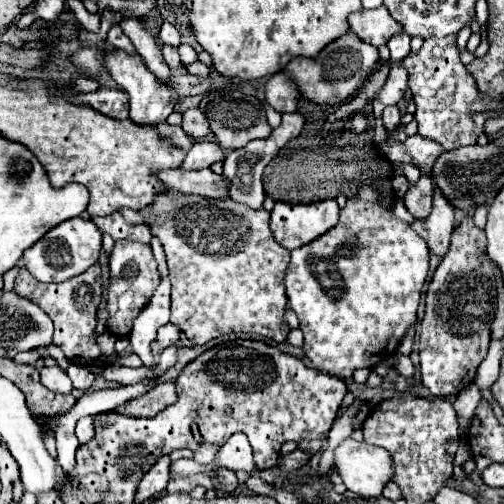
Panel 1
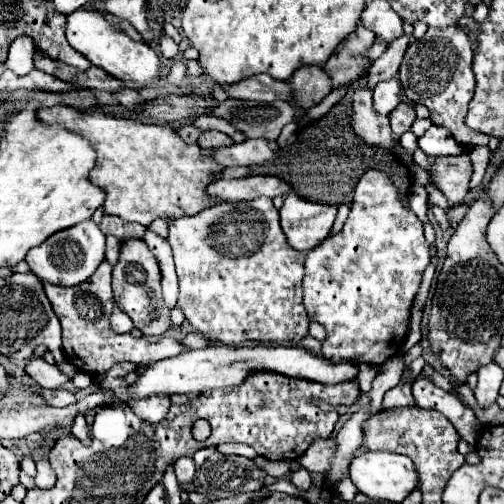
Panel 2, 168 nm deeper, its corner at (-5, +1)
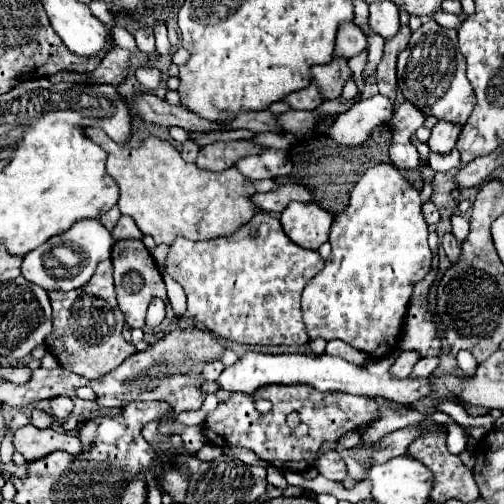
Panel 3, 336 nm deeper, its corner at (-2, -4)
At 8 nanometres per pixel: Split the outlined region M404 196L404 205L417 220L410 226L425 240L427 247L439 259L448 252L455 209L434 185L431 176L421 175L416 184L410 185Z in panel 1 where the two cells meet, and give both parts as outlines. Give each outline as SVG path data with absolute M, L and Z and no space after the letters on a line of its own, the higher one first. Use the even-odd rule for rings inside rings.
M421 175L416 184L410 185L404 196L404 205L410 214L421 220L432 212L434 181L431 176Z
M434 185L432 212L425 219L417 219L410 226L425 240L427 247L439 259L448 252L451 235L456 224L453 222L455 209L449 200L443 196L439 187Z

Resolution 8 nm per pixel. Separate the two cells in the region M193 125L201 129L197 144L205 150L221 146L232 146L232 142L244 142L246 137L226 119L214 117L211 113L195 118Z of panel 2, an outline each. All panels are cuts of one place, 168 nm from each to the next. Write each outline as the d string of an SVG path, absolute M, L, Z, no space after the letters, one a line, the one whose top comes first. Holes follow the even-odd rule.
M209 112L205 115L199 116L199 118L195 118L193 125L201 129L201 131L215 130L226 133L226 135L229 135L229 137L233 139L233 142L244 142L246 139L244 134L240 133L238 129L235 129L235 127L232 126L231 123L228 123L226 119L214 117Z
M205 130L197 139L197 144L205 150L212 150L221 146L232 146L233 139L221 131Z

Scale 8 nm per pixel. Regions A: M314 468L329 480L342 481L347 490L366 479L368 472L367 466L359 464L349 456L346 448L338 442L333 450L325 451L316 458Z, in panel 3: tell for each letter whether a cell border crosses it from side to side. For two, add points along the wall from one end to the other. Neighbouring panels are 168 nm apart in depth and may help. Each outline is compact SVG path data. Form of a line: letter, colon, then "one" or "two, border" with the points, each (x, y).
A: two, border (333, 449), (340, 454), (346, 465), (346, 474), (342, 481)

